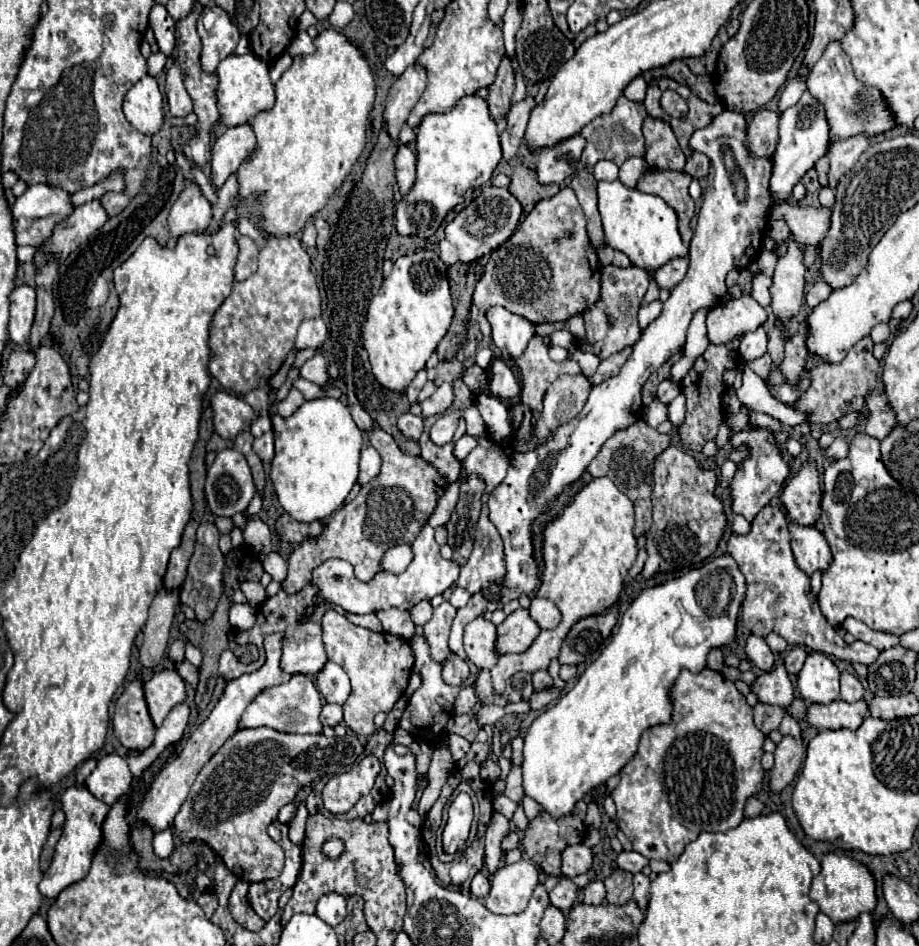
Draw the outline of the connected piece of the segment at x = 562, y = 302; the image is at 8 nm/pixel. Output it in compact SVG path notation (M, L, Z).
M569 186L563 188L559 194L555 194L553 198L541 200L525 216L525 220L515 230L515 234L491 254L489 262L485 264L483 276L475 286L473 304L481 312L487 312L491 306L503 306L509 312L519 314L533 324L563 322L563 320L587 310L599 298L601 266L599 266L595 248L591 246L591 242L587 238L585 224L587 224L585 214L577 202L575 192Z

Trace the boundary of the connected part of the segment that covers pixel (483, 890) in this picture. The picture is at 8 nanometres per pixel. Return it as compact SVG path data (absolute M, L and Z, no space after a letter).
M481 872L475 874L475 878L473 878L473 882L471 882L471 894L477 896L477 898L485 898L487 892L489 892L489 888L491 888L489 878L483 876Z

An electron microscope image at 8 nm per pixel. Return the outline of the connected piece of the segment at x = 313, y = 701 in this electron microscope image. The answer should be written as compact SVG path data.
M295 674L287 684L271 686L261 690L253 702L247 706L239 720L239 728L273 728L279 732L289 732L289 734L319 734L323 724L319 720L321 714L321 696L315 690L313 682L309 676Z

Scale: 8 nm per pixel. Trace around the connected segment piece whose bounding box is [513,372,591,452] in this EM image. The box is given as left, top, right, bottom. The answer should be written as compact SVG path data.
M583 372L575 376L559 376L545 394L543 412L541 418L535 424L535 438L531 442L515 440L513 448L519 448L521 452L539 446L551 432L551 428L557 428L559 424L575 418L579 410L585 406L587 396L591 392L591 382Z

